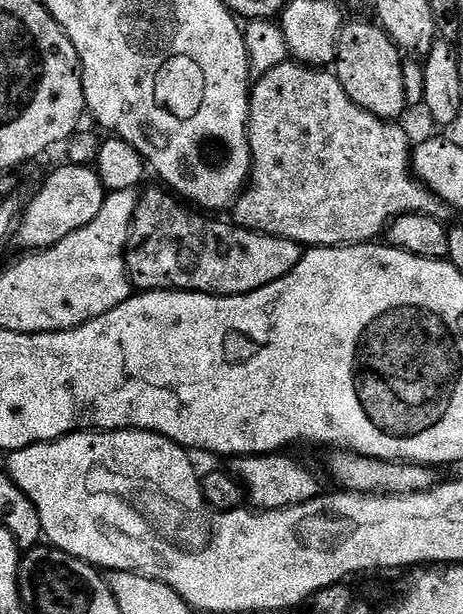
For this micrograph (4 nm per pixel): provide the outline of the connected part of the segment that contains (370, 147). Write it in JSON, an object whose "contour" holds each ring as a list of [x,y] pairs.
{"contour":[[[287,61],[276,65],[268,73],[264,73],[253,84],[250,92],[250,157],[252,166],[248,186],[238,196],[233,204],[233,222],[245,231],[261,231],[264,235],[280,237],[288,241],[296,241],[302,244],[303,248],[311,247],[348,247],[355,243],[368,243],[377,240],[378,234],[385,232],[390,224],[402,215],[433,215],[439,214],[438,210],[443,210],[444,204],[416,178],[412,170],[412,142],[406,136],[406,131],[394,121],[387,121],[360,109],[344,93],[337,75],[326,69],[308,67],[297,61]]]}

